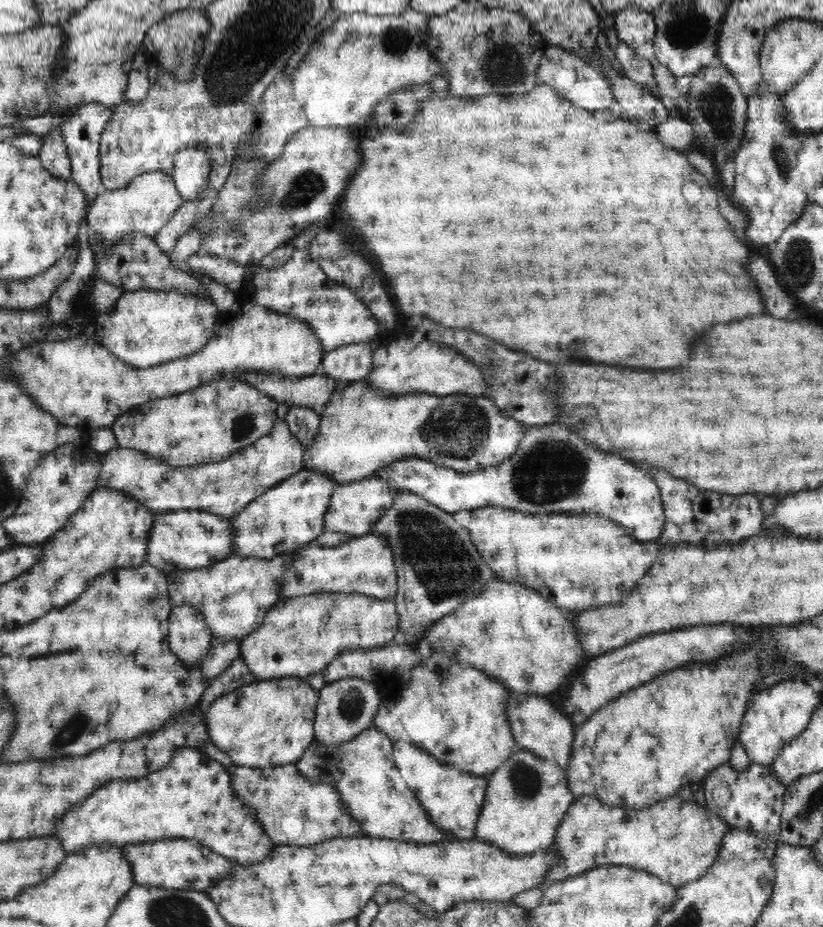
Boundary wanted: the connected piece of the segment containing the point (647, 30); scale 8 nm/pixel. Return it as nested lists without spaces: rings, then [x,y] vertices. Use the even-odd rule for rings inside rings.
[[[630,8],[614,13],[613,16],[618,38],[628,46],[640,48],[653,40],[657,30],[653,13]]]

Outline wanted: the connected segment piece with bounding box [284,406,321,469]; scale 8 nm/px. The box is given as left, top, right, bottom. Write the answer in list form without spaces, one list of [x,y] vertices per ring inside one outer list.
[[[292,406],[285,416],[289,431],[300,441],[303,448],[303,468],[306,469],[308,450],[316,440],[320,428],[321,416],[306,406]]]

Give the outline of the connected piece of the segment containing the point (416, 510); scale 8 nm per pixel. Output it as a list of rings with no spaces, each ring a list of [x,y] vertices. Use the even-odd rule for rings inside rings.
[[[395,490],[393,494],[395,502],[388,512],[382,515],[382,518],[378,518],[378,522],[372,526],[370,533],[386,537],[396,563],[398,588],[394,599],[399,614],[398,640],[403,644],[409,643],[414,650],[419,650],[424,648],[421,644],[422,638],[434,622],[452,614],[452,610],[456,610],[468,599],[476,598],[476,595],[484,590],[484,586],[496,574],[488,567],[488,563],[484,561],[472,543],[468,529],[456,523],[452,517],[453,513],[440,510],[434,504],[428,503],[427,500],[408,492],[408,490]]]

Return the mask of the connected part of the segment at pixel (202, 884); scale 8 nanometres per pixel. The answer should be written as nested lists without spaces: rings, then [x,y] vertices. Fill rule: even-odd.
[[[192,838],[157,839],[155,842],[126,845],[122,848],[122,853],[132,865],[136,885],[205,892],[208,886],[214,886],[222,878],[234,874],[234,861],[206,846],[198,846],[198,842]]]

